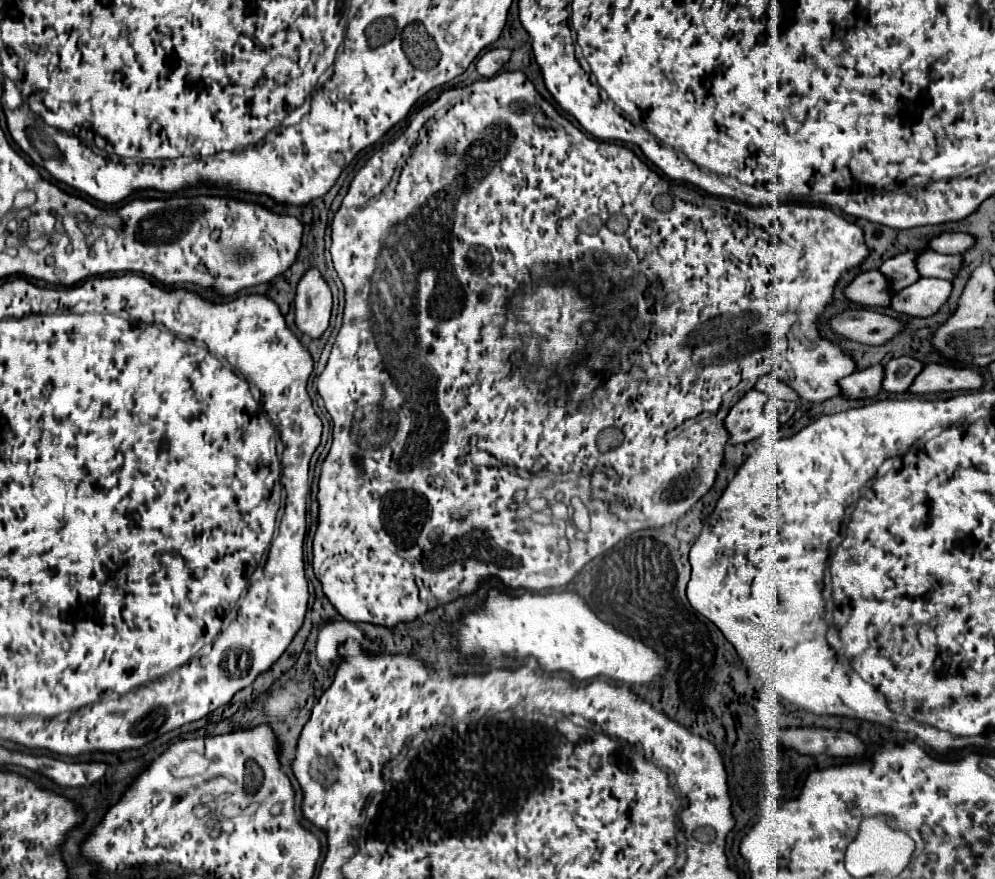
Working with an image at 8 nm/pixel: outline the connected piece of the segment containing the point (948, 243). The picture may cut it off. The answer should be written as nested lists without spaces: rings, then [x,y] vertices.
[[[944,232],[930,240],[928,248],[944,254],[964,254],[970,248],[974,248],[976,238],[972,234],[956,234],[956,232]]]

